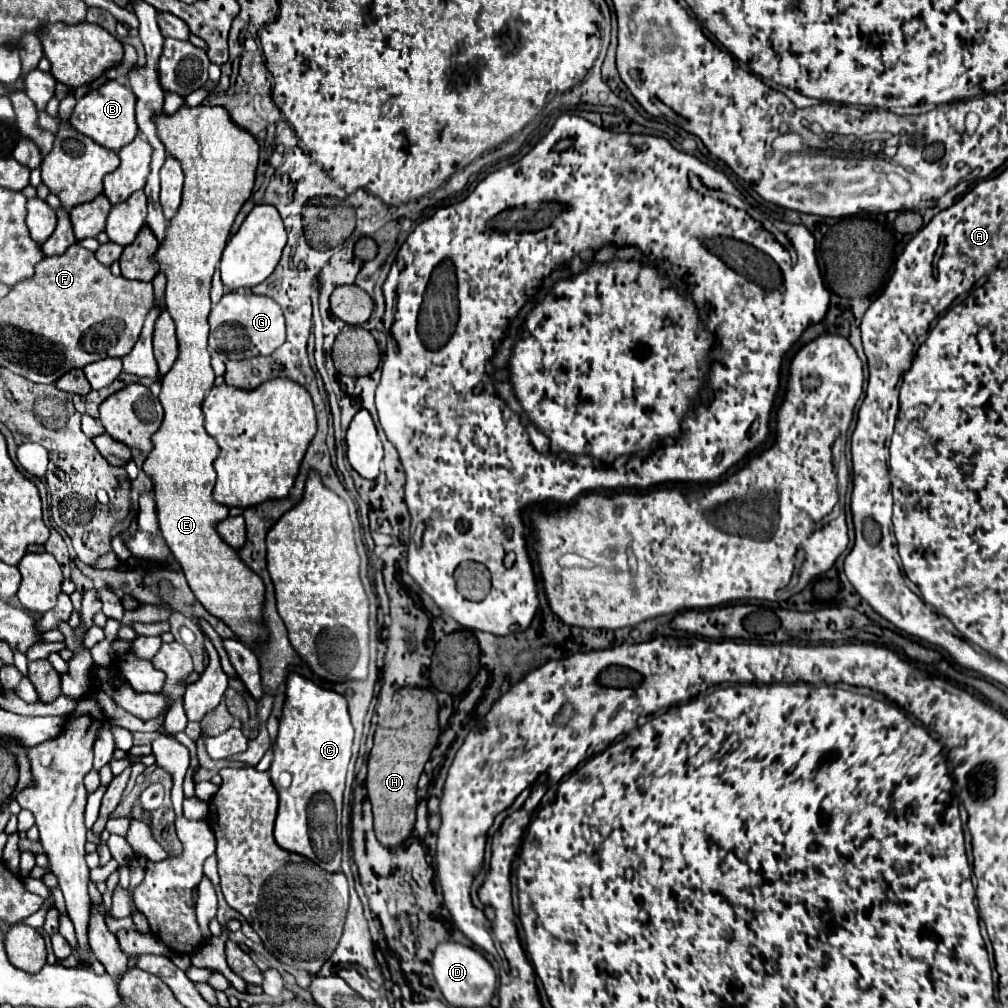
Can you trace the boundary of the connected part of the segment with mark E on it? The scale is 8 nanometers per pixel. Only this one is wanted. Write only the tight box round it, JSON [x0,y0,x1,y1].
[144,106,268,648]

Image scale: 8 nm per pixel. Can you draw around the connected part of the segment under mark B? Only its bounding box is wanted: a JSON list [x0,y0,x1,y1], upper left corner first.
[70,80,138,152]

